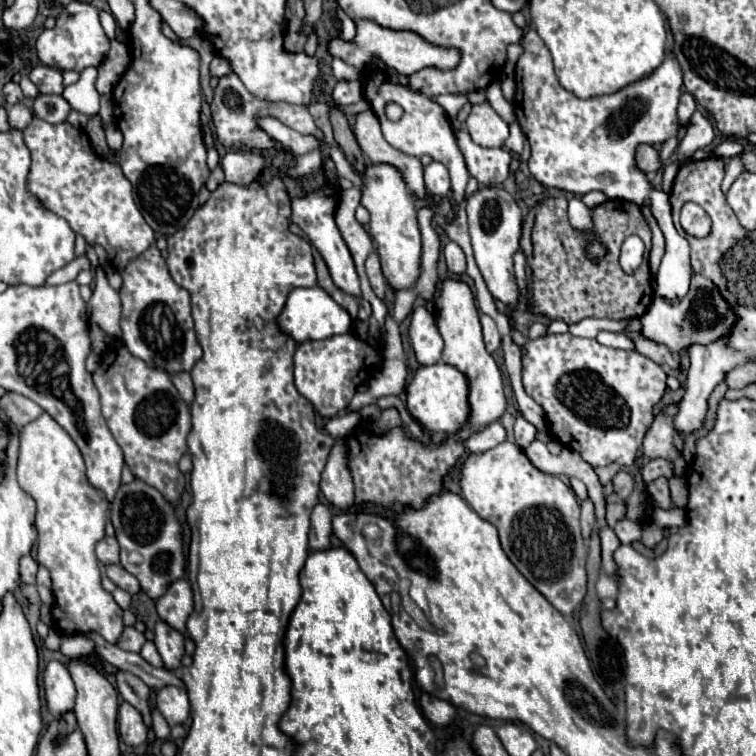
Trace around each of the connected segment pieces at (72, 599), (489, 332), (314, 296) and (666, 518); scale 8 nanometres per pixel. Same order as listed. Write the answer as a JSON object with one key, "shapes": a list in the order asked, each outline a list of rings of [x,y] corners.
{"shapes":[[[[44,411],[40,419],[28,423],[28,427],[20,429],[20,457],[18,457],[18,483],[20,487],[36,501],[36,531],[38,531],[38,563],[50,571],[52,577],[52,591],[56,603],[52,607],[54,629],[60,635],[74,635],[82,631],[96,631],[106,641],[116,643],[120,637],[124,623],[122,623],[122,609],[114,601],[112,593],[104,591],[100,585],[100,563],[94,555],[94,545],[104,537],[106,525],[106,509],[108,501],[104,493],[88,483],[84,459],[72,437]]],[[[480,315],[480,323],[482,323],[482,331],[484,331],[484,343],[486,343],[486,349],[490,353],[494,353],[498,347],[500,347],[500,333],[496,329],[496,323],[494,319],[490,319],[488,315]]],[[[306,287],[306,289],[294,289],[288,295],[288,301],[278,317],[278,325],[282,327],[284,333],[294,337],[296,343],[310,341],[310,339],[326,339],[334,335],[348,333],[352,329],[352,317],[344,307],[340,307],[322,287]]],[[[672,507],[668,511],[654,509],[652,511],[652,519],[662,529],[676,529],[676,527],[684,527],[684,523],[686,523],[686,511],[680,509],[680,507]]]]}

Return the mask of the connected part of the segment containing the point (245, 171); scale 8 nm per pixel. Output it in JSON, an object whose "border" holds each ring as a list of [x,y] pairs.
{"border":[[[228,151],[220,159],[220,165],[224,169],[226,181],[248,185],[262,173],[264,165],[268,165],[270,161],[272,159],[268,157],[268,153],[262,151]]]}

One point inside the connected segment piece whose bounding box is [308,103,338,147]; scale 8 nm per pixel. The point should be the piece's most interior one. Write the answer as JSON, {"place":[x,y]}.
{"place":[319,111]}

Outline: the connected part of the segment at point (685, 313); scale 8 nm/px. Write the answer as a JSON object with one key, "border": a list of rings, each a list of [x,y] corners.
{"border":[[[694,273],[690,291],[680,303],[650,305],[650,309],[642,315],[640,333],[658,345],[666,345],[672,355],[680,355],[692,343],[708,345],[708,343],[714,343],[716,339],[728,337],[734,325],[736,325],[736,313],[732,311],[730,303],[720,295],[718,287],[710,279]]]}

